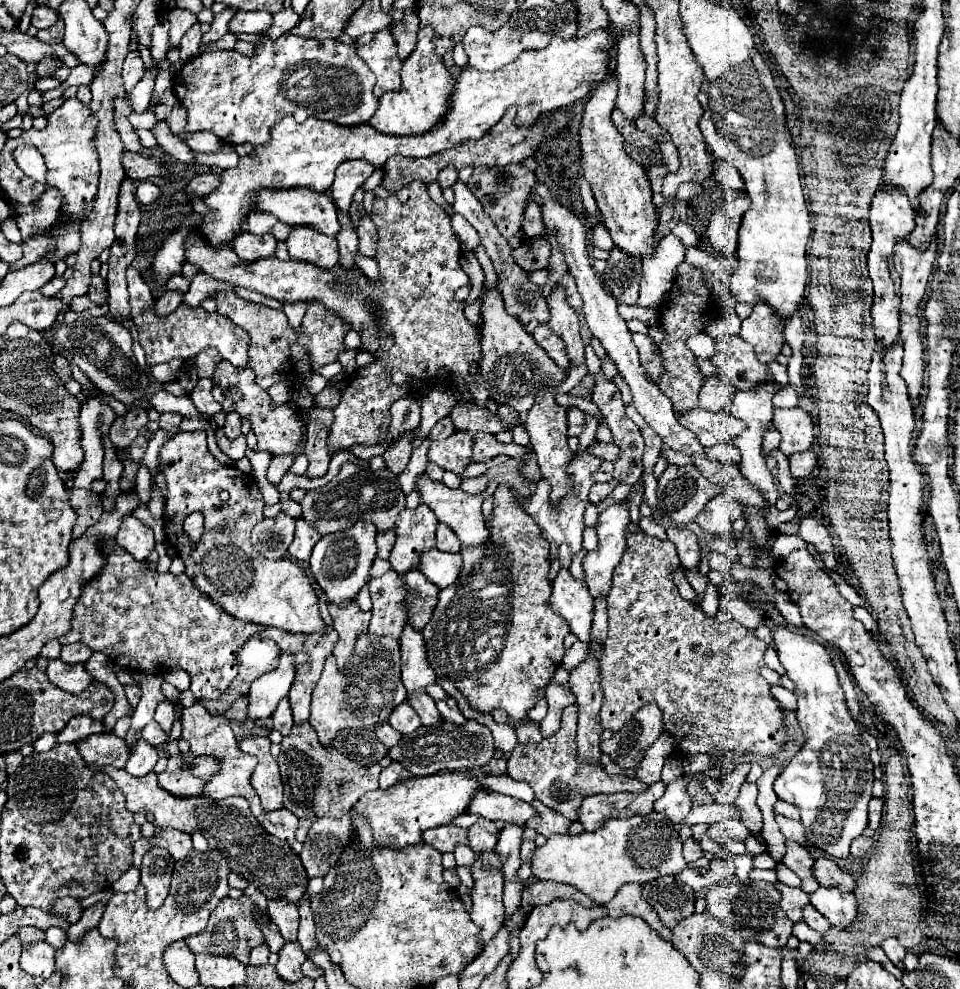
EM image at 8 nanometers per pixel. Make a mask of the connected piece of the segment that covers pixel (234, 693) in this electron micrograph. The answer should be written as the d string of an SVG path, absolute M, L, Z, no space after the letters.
M251 636L239 648L239 654L237 654L237 658L239 658L239 674L231 682L231 686L225 690L223 698L199 700L199 702L203 702L207 712L211 712L215 716L217 714L225 714L237 698L245 696L249 692L253 680L257 680L261 674L271 672L271 670L277 668L279 654L281 654L281 650L277 648L275 642L271 642L267 638Z

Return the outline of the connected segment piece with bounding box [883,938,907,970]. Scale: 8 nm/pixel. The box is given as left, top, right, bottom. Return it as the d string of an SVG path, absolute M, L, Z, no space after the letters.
M897 938L883 940L883 950L885 950L885 954L889 956L889 960L891 960L897 968L901 968L901 970L903 970L903 958L905 958L907 950L899 944L899 940L897 940Z

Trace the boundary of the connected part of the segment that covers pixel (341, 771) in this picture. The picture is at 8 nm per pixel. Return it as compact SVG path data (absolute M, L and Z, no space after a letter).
M309 722L293 726L291 734L283 738L281 754L277 756L277 762L285 786L283 806L299 818L299 828L297 828L299 842L305 840L307 830L311 828L315 818L321 816L341 818L353 806L353 802L359 800L365 792L379 788L377 784L381 772L379 764L361 766L349 760L345 754L339 754L335 748L323 748Z

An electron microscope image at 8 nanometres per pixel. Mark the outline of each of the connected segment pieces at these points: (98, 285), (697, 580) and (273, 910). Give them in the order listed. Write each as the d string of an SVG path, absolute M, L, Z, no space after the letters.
M93 274L87 296L89 296L89 300L91 300L93 304L103 306L105 300L107 300L107 282L105 282L105 278L101 278L99 274Z
M685 570L687 572L687 578L689 578L689 584L693 586L695 594L697 594L697 600L695 602L701 602L703 600L703 594L705 594L705 588L709 584L707 576L699 576L697 570Z
M269 900L267 914L273 924L277 924L281 936L287 942L297 942L297 930L299 930L299 914L297 906L285 900Z

